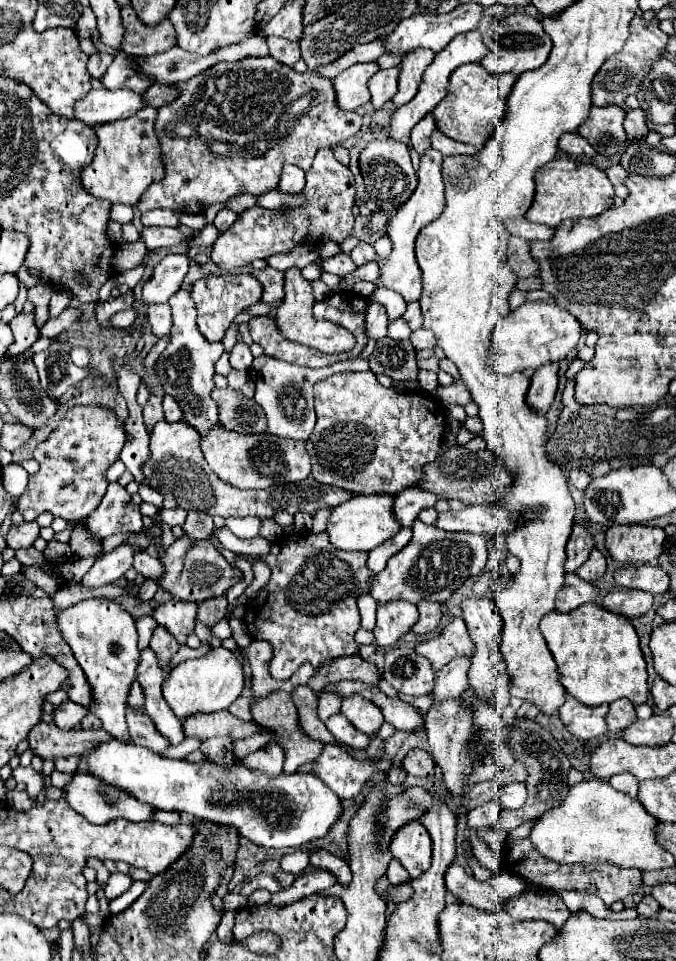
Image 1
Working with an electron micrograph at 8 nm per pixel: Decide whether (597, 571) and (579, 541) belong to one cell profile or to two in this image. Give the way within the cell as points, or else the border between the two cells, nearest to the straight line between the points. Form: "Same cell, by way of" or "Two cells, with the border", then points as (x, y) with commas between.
Two cells, with the border (575, 573), (576, 569), (588, 560), (590, 551), (595, 546)

